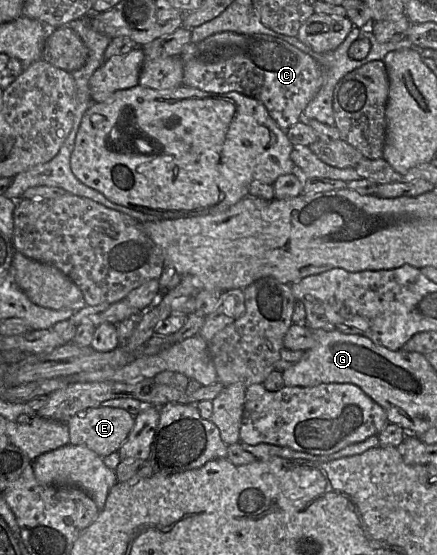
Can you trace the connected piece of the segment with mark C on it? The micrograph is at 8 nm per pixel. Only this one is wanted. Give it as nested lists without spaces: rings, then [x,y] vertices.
[[[219,32],[187,45],[180,55],[184,65],[183,85],[203,91],[226,94],[238,92],[260,101],[278,126],[287,131],[302,119],[302,113],[323,84],[323,70],[309,54],[288,42],[266,34]]]

